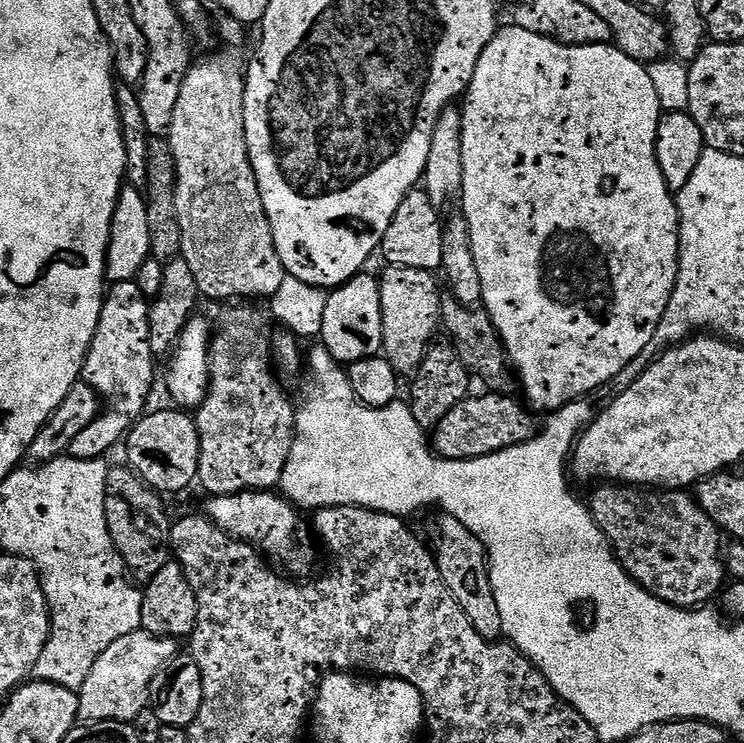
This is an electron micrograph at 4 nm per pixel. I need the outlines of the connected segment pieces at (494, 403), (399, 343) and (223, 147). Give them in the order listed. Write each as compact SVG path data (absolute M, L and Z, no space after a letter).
M487 394L488 396L469 395L468 399L458 402L442 422L434 429L434 451L447 460L473 460L518 446L537 435L537 417L512 394Z
M388 266L385 269L385 272L379 273L378 276L384 331L382 355L398 374L412 374L419 368L422 358L433 343L432 335L435 334L436 328L438 332L441 327L442 295L440 296L440 288L436 285L437 277L431 272L395 266Z
M216 52L213 56L208 56L204 61L193 63L188 69L188 73L184 75L184 81L182 82L182 94L178 94L178 106L174 106L174 122L170 122L170 130L166 137L168 144L172 148L174 154L174 162L176 163L176 213L178 214L178 222L180 223L180 229L182 230L182 246L180 247L182 253L182 259L188 263L190 270L194 273L194 282L198 282L198 290L201 297L207 298L208 296L212 300L228 300L224 302L232 302L235 296L264 296L264 298L271 298L278 290L278 286L282 286L284 277L286 275L282 262L278 258L278 250L274 246L274 234L270 230L270 222L268 221L268 215L266 210L262 206L262 194L258 190L258 182L256 181L256 175L252 169L252 163L250 162L250 154L248 153L248 147L246 146L246 130L244 129L244 82L246 79L246 64L245 61L240 61L238 57L232 52Z

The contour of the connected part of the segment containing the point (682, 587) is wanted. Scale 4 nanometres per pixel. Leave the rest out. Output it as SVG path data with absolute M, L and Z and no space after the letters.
M608 482L593 494L590 499L590 511L592 517L596 520L598 527L604 531L604 537L608 539L608 543L612 545L612 551L620 565L624 567L624 571L628 573L632 579L637 580L641 586L650 594L657 596L662 602L673 604L676 608L686 608L695 610L709 603L708 599L715 597L717 593L725 587L726 584L726 569L722 559L722 544L720 548L720 539L722 533L718 525L716 525L708 515L706 515L700 505L687 491L684 490L641 490L636 486L617 486L615 483Z

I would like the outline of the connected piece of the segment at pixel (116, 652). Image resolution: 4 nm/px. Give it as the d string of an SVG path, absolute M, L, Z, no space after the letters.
M143 630L118 638L118 642L109 646L106 654L94 662L94 670L90 670L86 682L78 690L80 720L94 724L103 720L135 721L135 716L142 715L147 704L149 707L158 677L177 659L176 644L175 639L151 636Z

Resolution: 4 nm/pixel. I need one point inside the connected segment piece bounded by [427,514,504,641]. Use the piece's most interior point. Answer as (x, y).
(460, 556)

